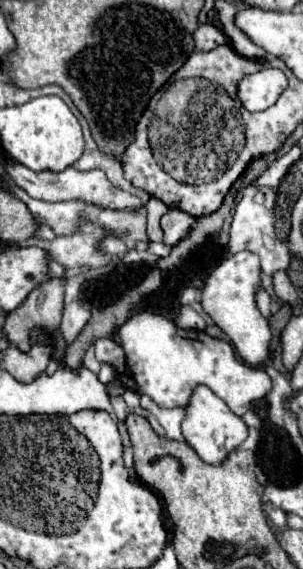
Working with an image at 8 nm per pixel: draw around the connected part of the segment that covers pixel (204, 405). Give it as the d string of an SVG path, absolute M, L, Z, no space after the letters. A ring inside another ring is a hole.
M196 387L192 393L192 399L186 407L186 419L182 423L182 433L186 443L198 453L198 457L210 465L220 465L226 461L226 457L238 449L246 437L248 437L248 427L242 417L234 415L228 405L216 397L208 387Z

